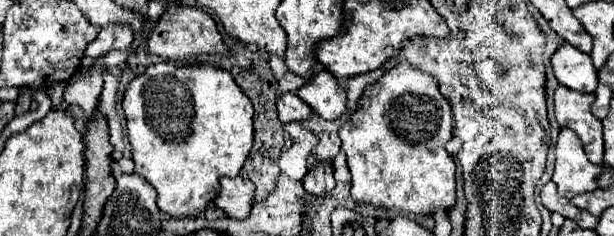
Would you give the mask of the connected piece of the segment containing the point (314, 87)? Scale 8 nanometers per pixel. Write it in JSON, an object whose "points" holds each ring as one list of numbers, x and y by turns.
{"points":[[321,70,317,76,309,78,299,90,297,96,311,106,315,114,319,114,325,120,335,120,345,112,345,90,341,90,341,84,333,74,327,70]]}

